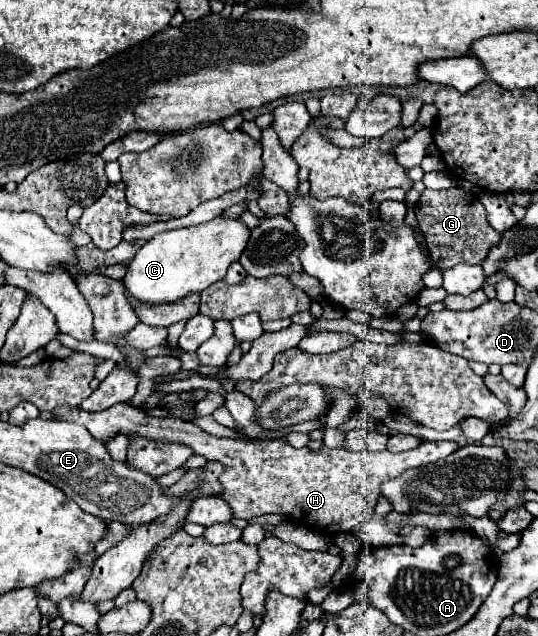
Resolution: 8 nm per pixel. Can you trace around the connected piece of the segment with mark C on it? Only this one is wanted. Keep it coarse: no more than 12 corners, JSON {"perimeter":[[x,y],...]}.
{"perimeter":[[232,218],[156,234],[128,264],[140,304],[226,276],[250,230]]}

